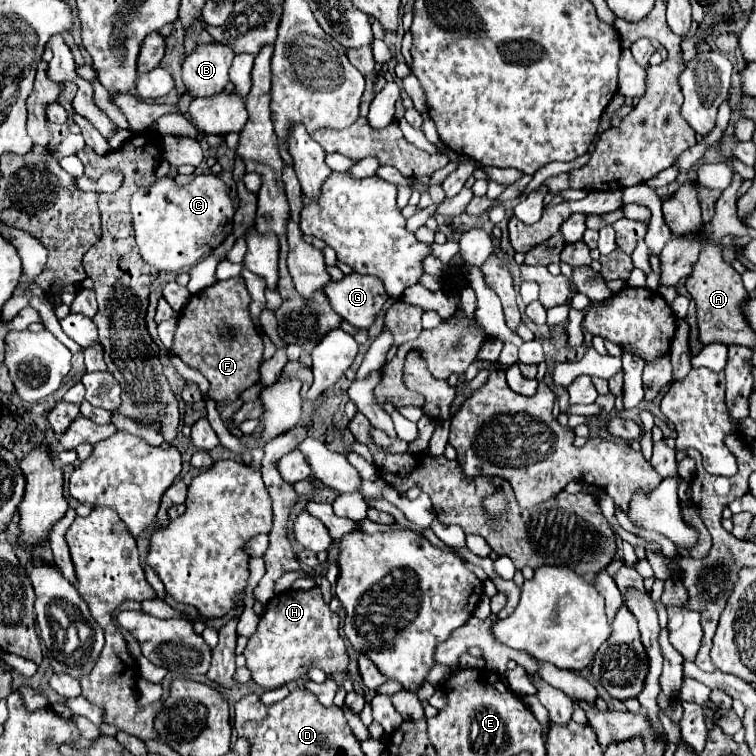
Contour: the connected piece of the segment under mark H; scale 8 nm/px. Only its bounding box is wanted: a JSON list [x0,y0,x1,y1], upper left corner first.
[245,587,349,689]

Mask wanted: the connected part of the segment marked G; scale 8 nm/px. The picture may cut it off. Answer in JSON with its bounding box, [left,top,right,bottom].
[325,273,387,329]

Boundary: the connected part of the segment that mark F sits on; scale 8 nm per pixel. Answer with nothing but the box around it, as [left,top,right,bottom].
[173,277,263,403]

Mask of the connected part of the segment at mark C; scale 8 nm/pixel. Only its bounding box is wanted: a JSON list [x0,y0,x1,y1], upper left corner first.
[131,175,233,271]

